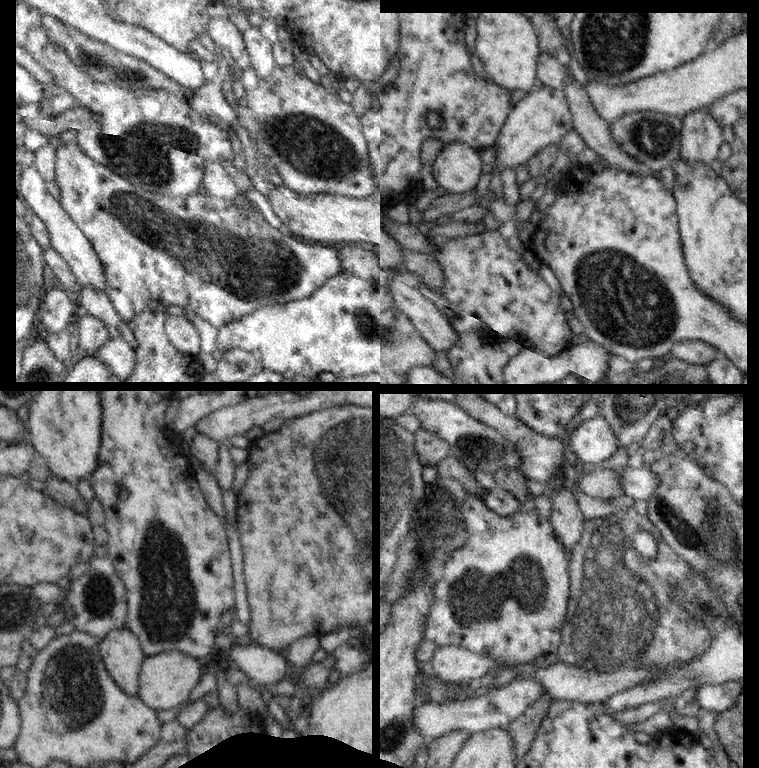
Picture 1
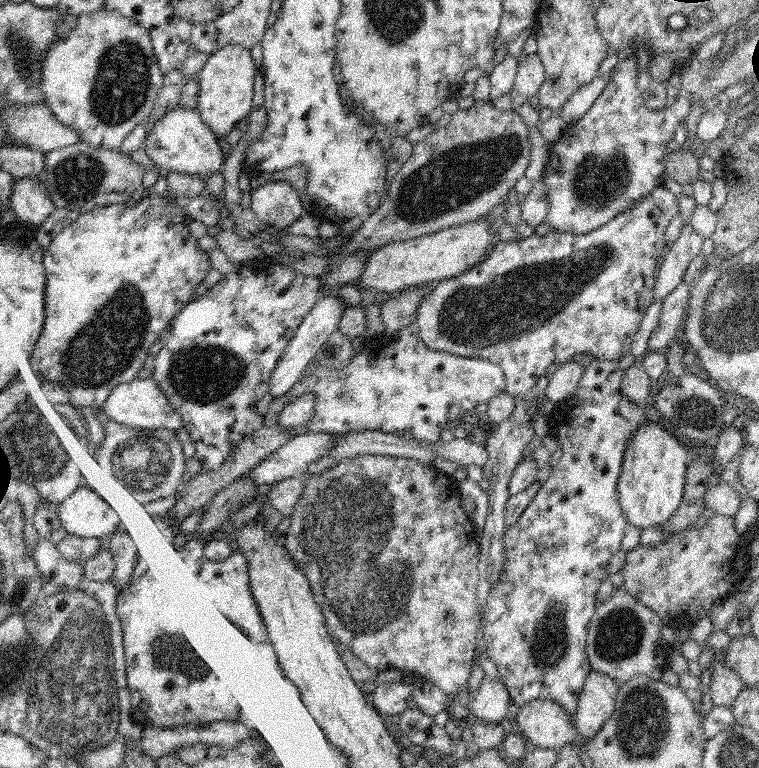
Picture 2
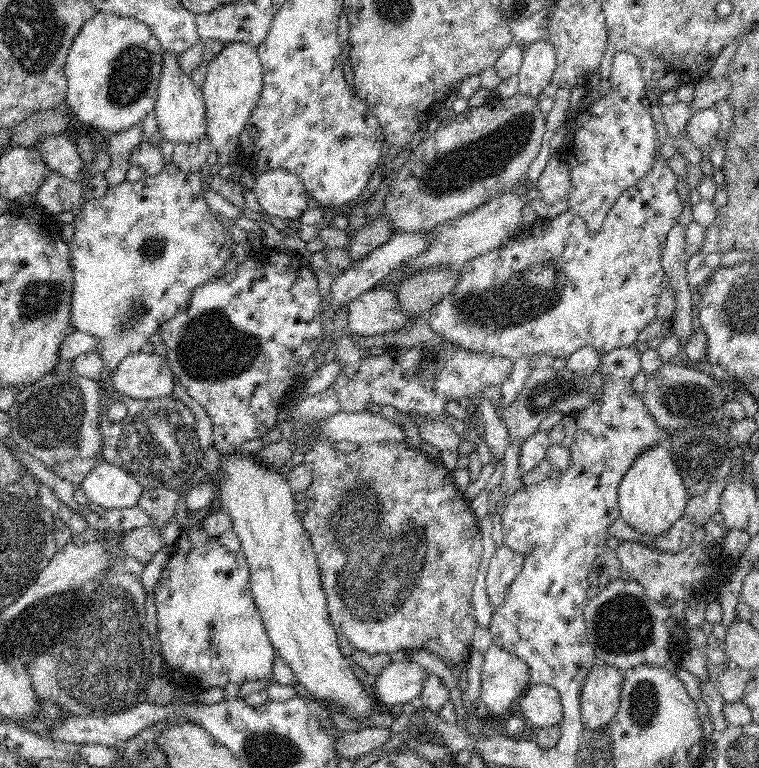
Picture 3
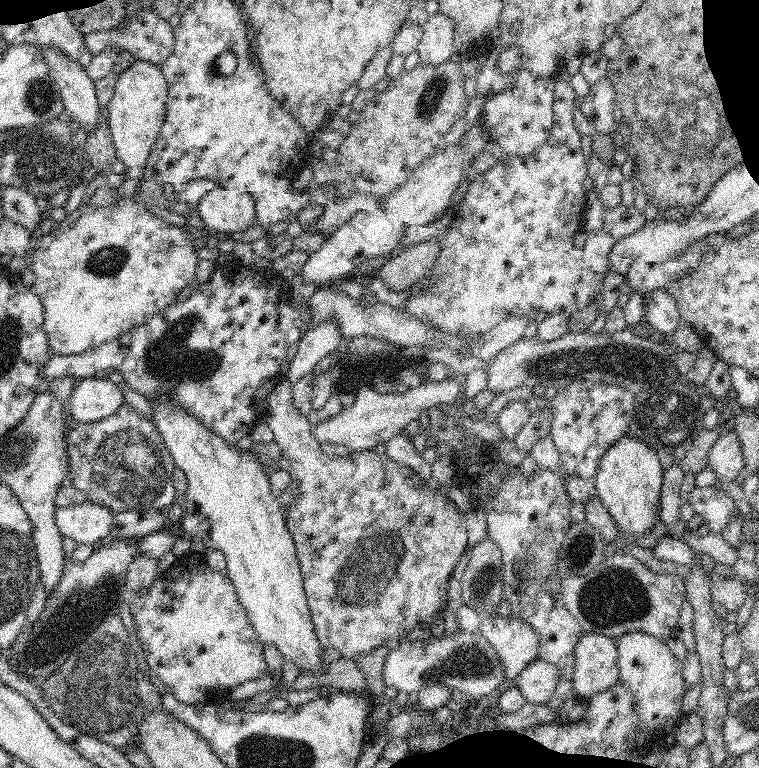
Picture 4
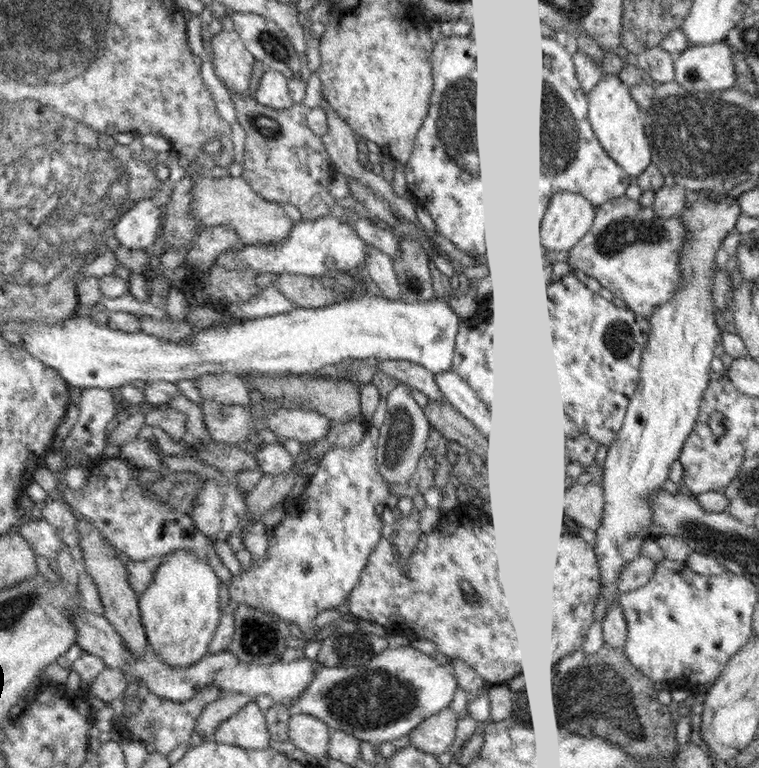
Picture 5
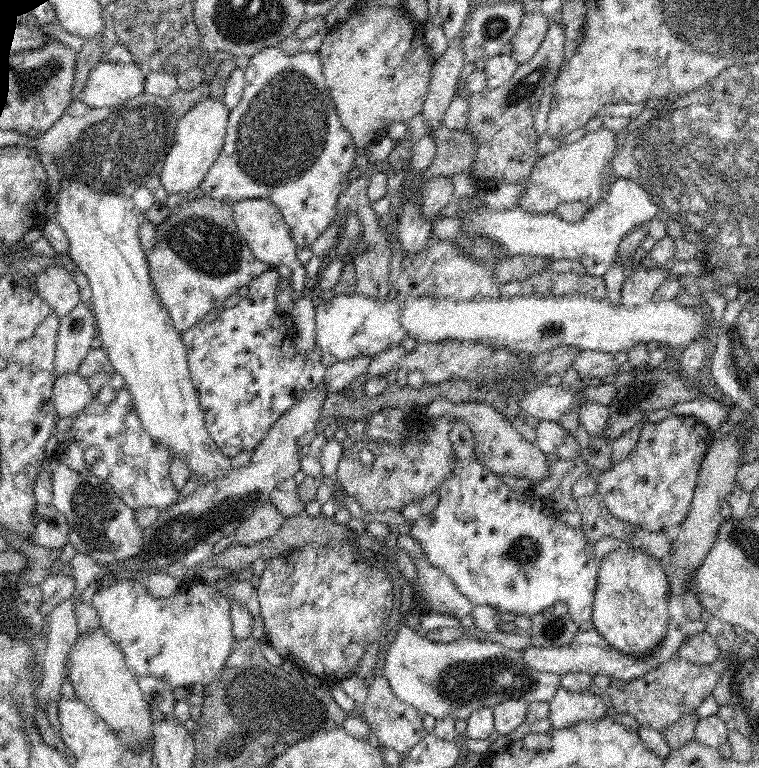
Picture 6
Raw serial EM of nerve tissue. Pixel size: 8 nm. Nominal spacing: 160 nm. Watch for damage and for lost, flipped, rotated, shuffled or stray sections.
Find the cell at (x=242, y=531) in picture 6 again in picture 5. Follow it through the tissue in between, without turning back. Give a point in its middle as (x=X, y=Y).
(x=585, y=503)

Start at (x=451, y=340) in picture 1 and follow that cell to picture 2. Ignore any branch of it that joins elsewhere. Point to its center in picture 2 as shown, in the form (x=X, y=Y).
(x=323, y=322)

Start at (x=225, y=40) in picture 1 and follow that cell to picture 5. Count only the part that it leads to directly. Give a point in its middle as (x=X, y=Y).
(x=272, y=91)

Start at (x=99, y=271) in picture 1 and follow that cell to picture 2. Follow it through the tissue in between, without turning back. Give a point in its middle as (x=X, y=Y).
(x=689, y=245)

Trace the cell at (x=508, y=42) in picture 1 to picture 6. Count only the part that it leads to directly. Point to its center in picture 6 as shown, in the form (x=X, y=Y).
(x=200, y=136)

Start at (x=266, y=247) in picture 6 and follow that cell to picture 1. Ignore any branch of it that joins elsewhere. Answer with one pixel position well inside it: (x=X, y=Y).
(x=457, y=168)

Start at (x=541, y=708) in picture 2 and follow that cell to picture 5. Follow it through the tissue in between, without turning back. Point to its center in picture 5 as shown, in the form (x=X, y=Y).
(x=306, y=733)

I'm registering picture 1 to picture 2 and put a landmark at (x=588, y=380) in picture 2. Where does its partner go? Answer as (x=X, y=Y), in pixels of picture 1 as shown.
(x=153, y=335)

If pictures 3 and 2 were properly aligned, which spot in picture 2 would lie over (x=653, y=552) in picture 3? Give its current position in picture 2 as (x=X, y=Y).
(x=649, y=560)

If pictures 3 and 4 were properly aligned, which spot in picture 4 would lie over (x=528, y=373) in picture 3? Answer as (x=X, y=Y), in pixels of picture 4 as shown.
(x=493, y=354)

